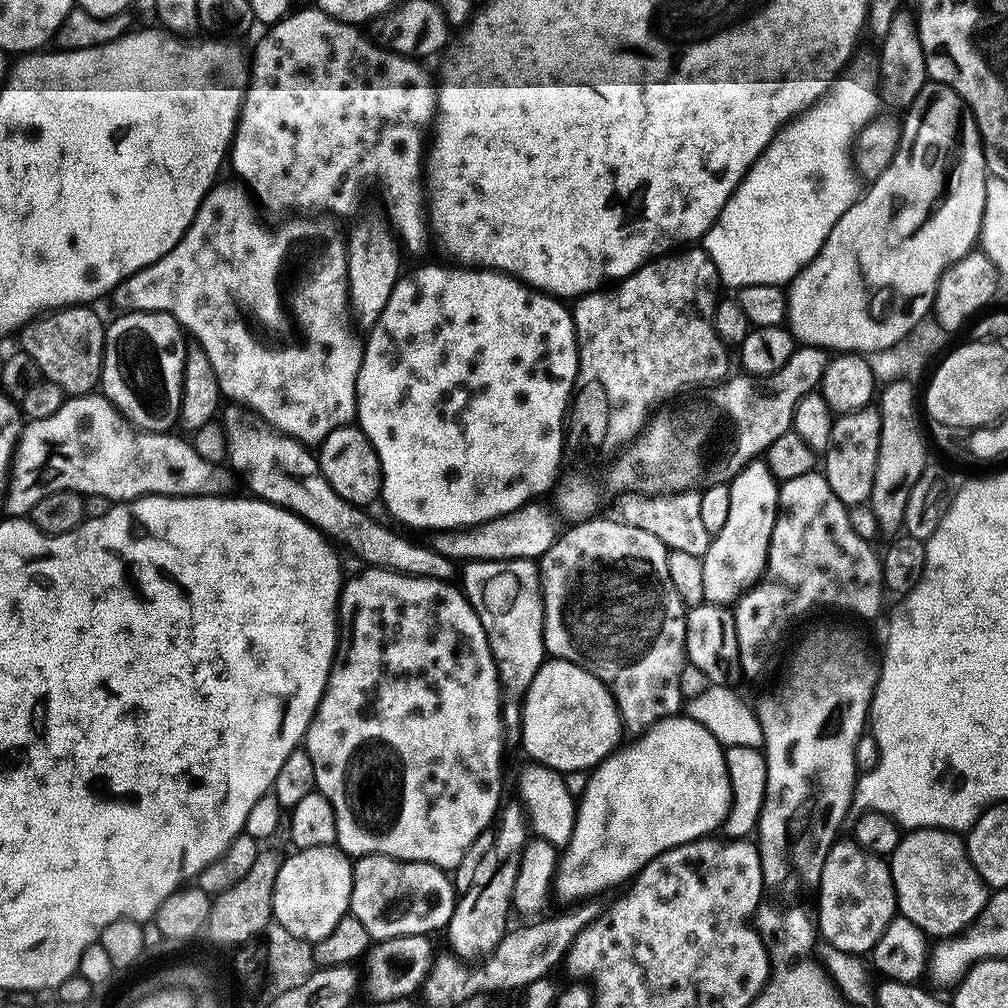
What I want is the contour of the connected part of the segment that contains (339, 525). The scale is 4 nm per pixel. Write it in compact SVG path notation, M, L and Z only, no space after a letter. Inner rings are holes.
M228 407L222 412L222 425L228 439L227 459L232 460L233 469L238 468L245 472L249 486L256 491L253 493L259 499L295 512L333 539L336 537L347 540L350 547L360 550L365 565L386 568L389 572L403 572L405 576L427 576L429 580L450 582L457 577L457 563L448 556L440 556L431 547L423 548L422 545L399 536L398 533L371 520L364 513L367 511L342 499L317 470L318 464L313 453L311 456L308 453L311 451L300 441L293 440L291 436L282 436L267 426L255 428L252 425L253 417L243 407Z

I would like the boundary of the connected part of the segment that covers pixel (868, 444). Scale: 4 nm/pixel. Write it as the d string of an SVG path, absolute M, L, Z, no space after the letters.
M876 406L858 408L853 412L837 415L832 422L832 437L827 452L822 456L822 471L830 482L830 490L845 506L868 504L872 499L874 486L874 470L878 466L878 446L880 445L880 410Z

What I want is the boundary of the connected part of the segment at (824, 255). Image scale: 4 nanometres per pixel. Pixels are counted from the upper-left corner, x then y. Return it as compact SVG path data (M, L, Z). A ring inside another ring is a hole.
M925 82L910 108L924 112L924 117L906 120L900 133L900 148L888 167L871 181L872 189L867 189L838 218L820 253L787 285L786 324L801 345L833 348L831 351L836 354L867 354L894 346L933 311L941 273L977 247L989 177L976 120L954 89L935 82Z

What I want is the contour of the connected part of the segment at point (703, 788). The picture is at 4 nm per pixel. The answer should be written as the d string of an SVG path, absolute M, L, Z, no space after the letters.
M677 714L666 716L659 720L657 724L651 724L637 736L640 737L633 744L626 745L627 743L625 743L623 747L613 751L612 755L607 756L595 768L591 769L589 776L592 777L589 778L584 793L579 793L572 837L567 844L563 845L562 851L559 853L554 877L554 896L556 892L556 896L560 900L580 900L583 896L592 896L595 892L604 892L607 888L614 887L615 884L622 883L621 885L623 885L625 882L631 881L636 873L642 871L658 854L662 854L679 844L707 837L709 834L715 833L712 831L719 824L723 825L727 821L732 799L732 784L728 781L728 762L725 749L713 738L710 730L703 728L697 720L690 719L687 714Z

